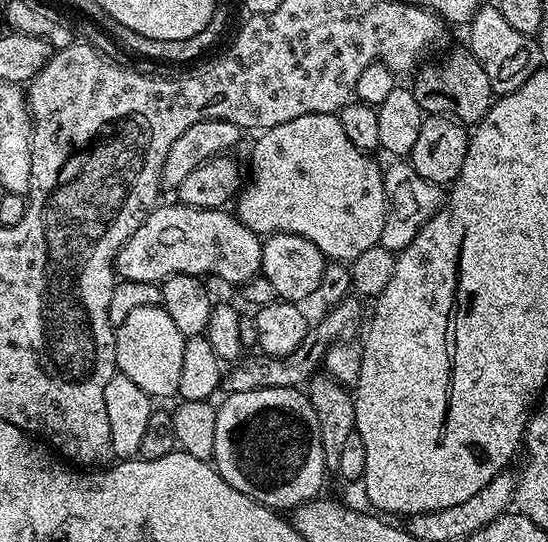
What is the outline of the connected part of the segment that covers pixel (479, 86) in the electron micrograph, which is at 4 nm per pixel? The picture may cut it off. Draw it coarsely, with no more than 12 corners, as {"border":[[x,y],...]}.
{"border":[[470,51],[414,74],[424,114],[478,125],[493,104]]}

